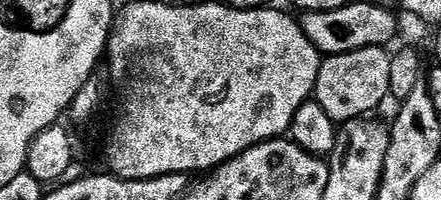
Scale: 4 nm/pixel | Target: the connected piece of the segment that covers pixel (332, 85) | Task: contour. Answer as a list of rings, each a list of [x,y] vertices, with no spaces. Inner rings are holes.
[[[385,47],[365,48],[356,50],[348,54],[336,54],[323,59],[320,66],[318,81],[314,87],[313,99],[332,118],[335,122],[345,122],[347,120],[356,120],[369,117],[382,104],[382,99],[390,96],[390,87],[388,86],[388,70],[390,69],[391,53]]]

